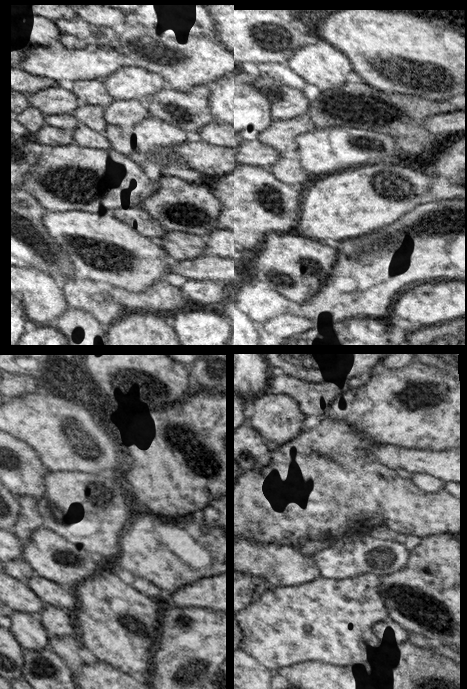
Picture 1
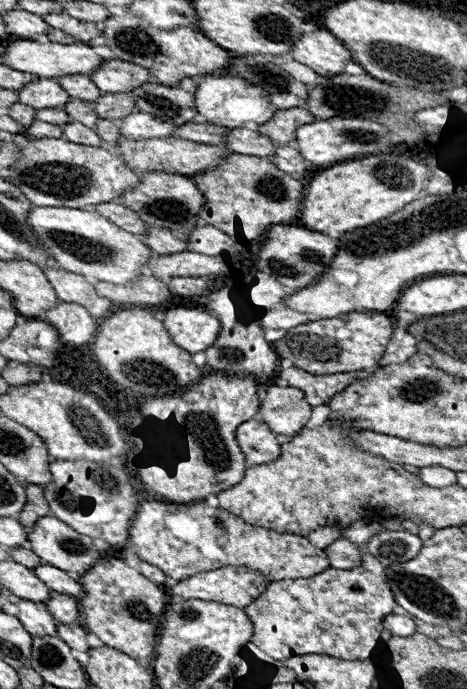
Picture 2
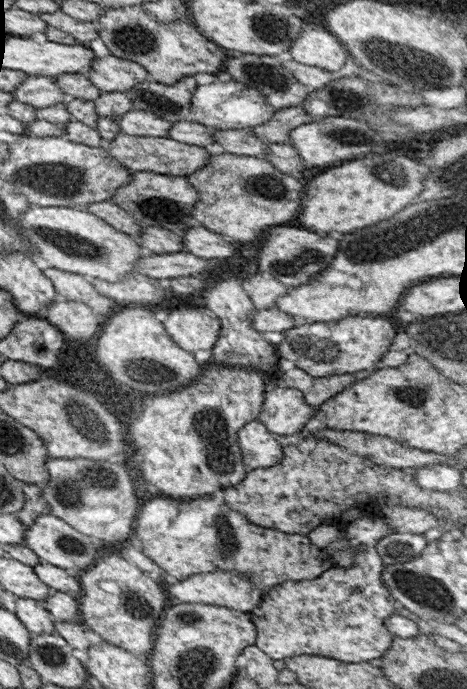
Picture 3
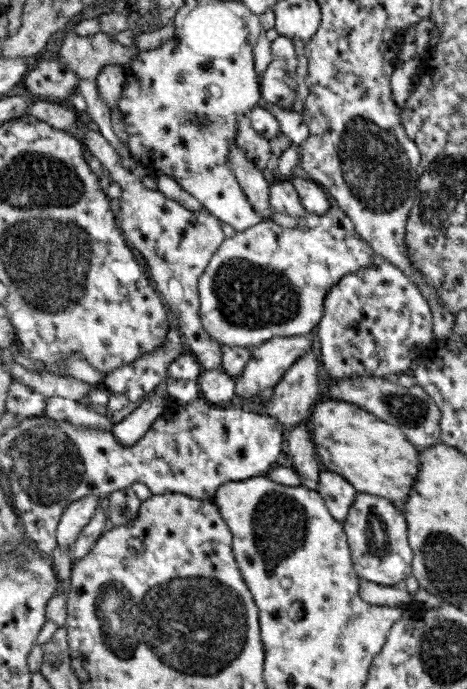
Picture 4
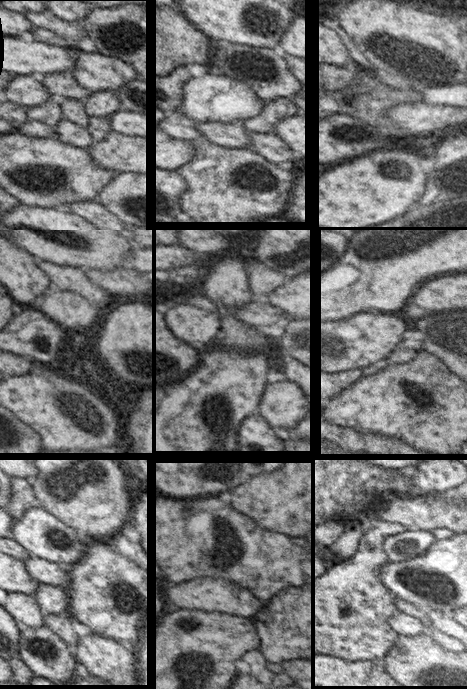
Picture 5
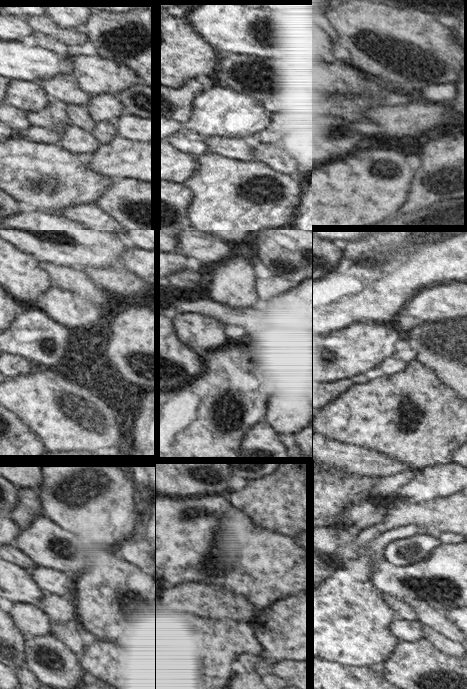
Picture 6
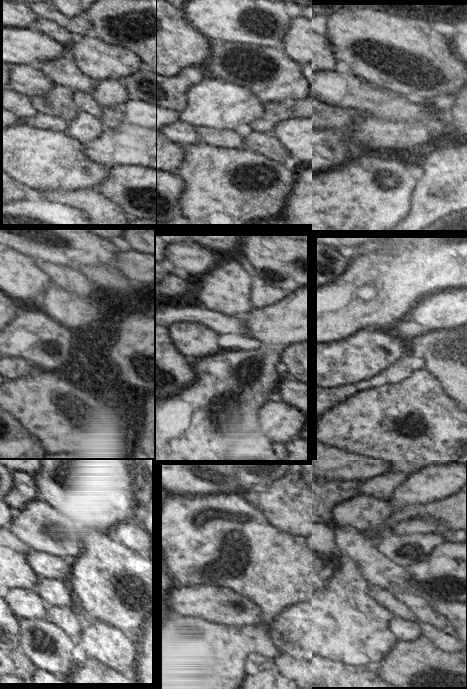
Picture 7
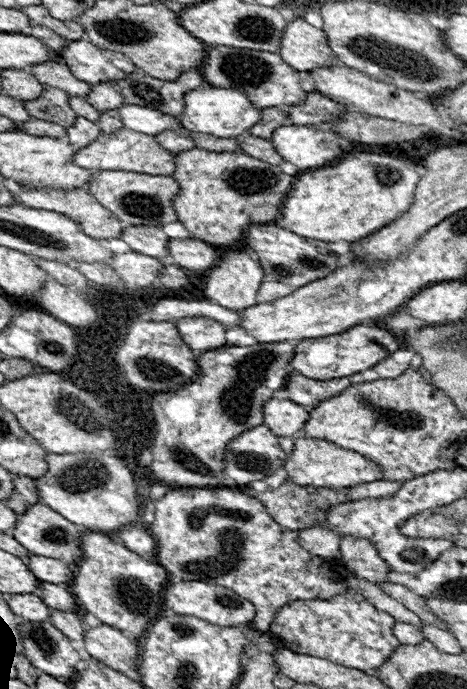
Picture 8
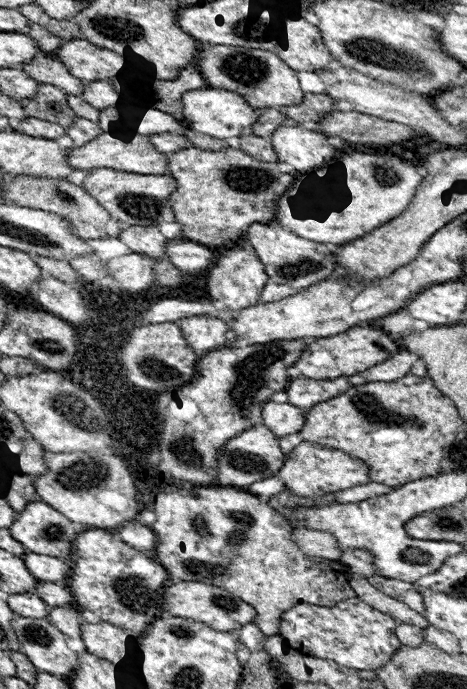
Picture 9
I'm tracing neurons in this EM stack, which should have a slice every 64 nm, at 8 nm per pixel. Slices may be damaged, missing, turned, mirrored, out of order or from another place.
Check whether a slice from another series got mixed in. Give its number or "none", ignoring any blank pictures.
4

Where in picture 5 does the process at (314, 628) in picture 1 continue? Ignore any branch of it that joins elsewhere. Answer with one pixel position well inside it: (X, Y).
(345, 613)

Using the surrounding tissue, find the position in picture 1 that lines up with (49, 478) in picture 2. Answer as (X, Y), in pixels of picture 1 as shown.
(41, 488)

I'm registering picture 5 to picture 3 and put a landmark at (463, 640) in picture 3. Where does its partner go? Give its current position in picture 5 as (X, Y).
(466, 637)

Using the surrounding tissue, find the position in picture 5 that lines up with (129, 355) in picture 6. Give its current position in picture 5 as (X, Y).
(127, 353)

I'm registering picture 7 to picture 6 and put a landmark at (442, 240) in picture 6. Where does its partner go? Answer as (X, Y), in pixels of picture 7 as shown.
(446, 245)

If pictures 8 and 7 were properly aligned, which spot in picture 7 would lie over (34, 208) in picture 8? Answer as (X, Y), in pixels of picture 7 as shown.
(37, 202)

